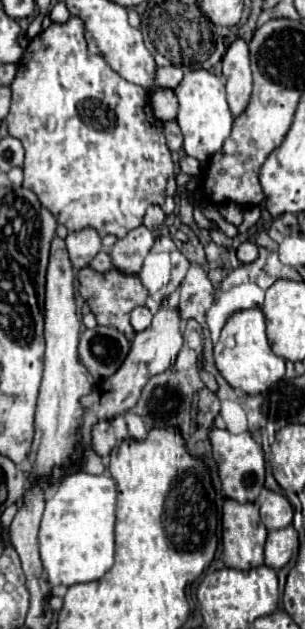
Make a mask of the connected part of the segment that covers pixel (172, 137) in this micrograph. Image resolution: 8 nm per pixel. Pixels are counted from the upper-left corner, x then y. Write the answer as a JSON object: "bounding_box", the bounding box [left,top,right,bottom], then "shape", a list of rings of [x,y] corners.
{"bounding_box":[163,120,183,152],"shape":[[[175,120],[165,122],[165,124],[163,124],[163,132],[165,132],[165,138],[167,138],[169,150],[173,150],[173,152],[181,150],[181,146],[183,146],[183,136],[181,136],[181,130],[179,130],[177,122],[175,122]]]}

